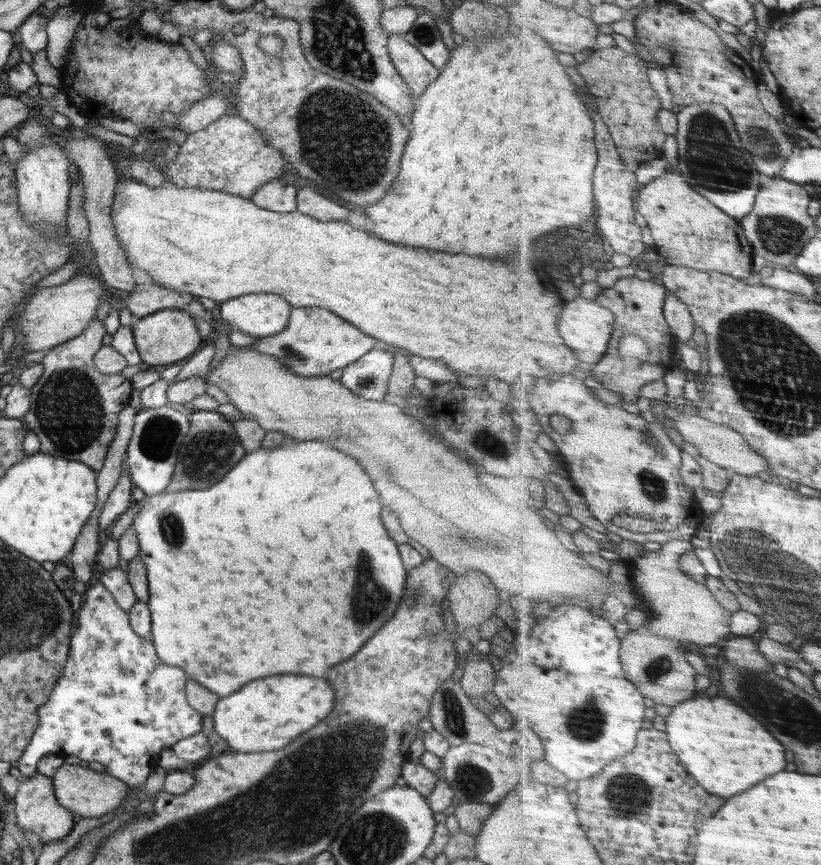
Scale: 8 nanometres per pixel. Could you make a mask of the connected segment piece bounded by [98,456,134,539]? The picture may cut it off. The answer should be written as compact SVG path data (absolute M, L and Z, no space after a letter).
M126 456L122 459L122 473L120 479L116 483L116 487L110 491L104 508L98 518L99 536L103 539L107 536L110 528L115 524L115 521L132 506L132 490L134 486L130 479L130 471L128 471L128 463Z

